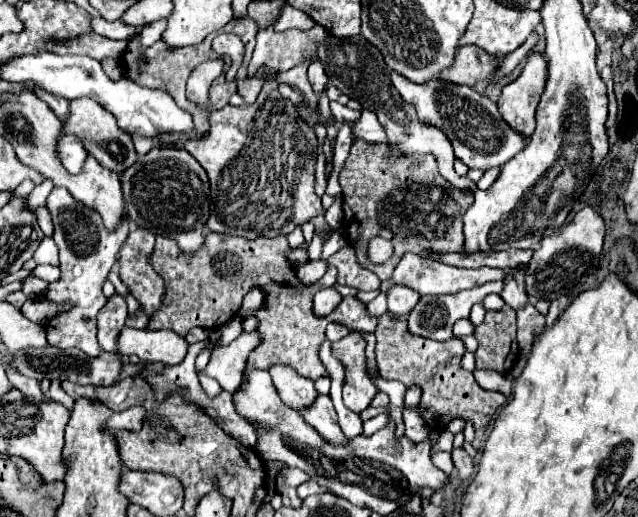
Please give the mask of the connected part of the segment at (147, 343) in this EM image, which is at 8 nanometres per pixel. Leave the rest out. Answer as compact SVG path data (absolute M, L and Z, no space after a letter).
M124 327L116 339L118 353L122 357L138 355L142 361L154 363L162 361L166 365L176 365L186 357L188 343L174 331L150 331Z

